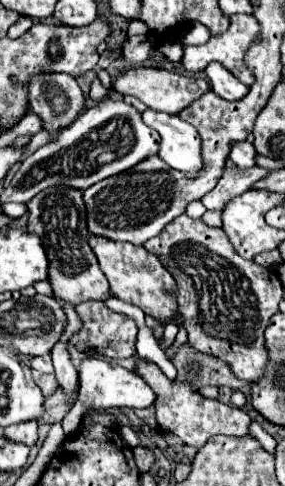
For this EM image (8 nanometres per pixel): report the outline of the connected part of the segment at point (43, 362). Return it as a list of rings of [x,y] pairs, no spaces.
[[[40,355],[40,357],[30,357],[30,367],[40,371],[40,373],[54,373],[54,367],[52,367],[52,359],[50,355]]]

